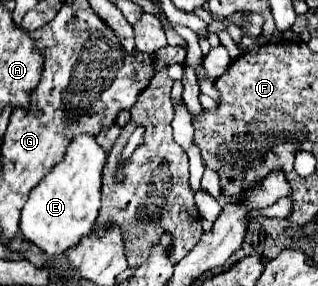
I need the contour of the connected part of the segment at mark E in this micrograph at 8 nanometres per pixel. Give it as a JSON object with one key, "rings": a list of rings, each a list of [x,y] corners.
{"rings":[[[77,136],[63,158],[29,194],[29,200],[21,208],[19,230],[23,240],[35,244],[49,256],[63,254],[75,248],[85,236],[91,234],[91,226],[99,214],[101,206],[101,170],[105,166],[107,154],[95,142],[93,136]]]}

